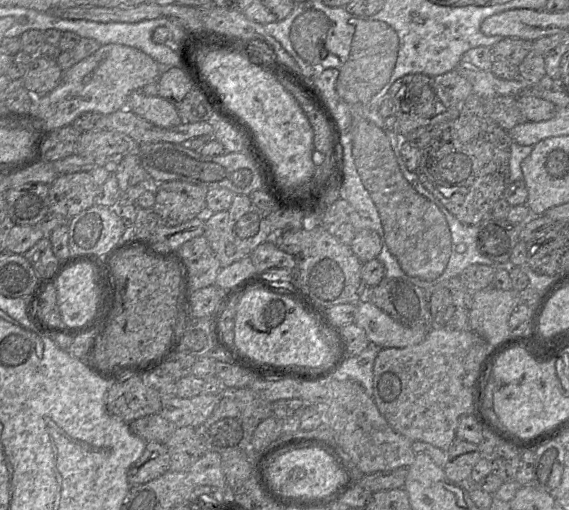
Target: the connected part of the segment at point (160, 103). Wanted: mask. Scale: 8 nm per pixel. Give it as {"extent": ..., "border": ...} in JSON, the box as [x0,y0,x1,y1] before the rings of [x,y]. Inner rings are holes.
{"extent":[126,90,182,128],"border":[[[141,90],[130,94],[126,108],[161,128],[171,128],[182,123],[176,105],[158,95],[147,96]]]}

